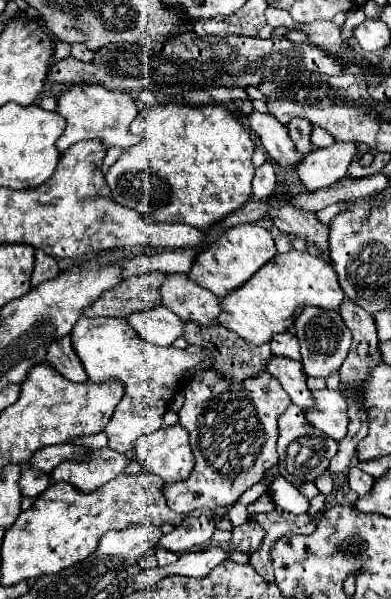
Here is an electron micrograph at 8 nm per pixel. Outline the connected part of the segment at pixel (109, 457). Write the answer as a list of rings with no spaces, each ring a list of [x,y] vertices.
[[[102,447],[102,449],[94,449],[90,459],[86,461],[60,463],[50,477],[54,481],[70,483],[78,487],[82,493],[90,493],[106,485],[108,481],[116,479],[118,475],[122,475],[128,463],[130,459],[126,455],[112,451],[110,447]]]

